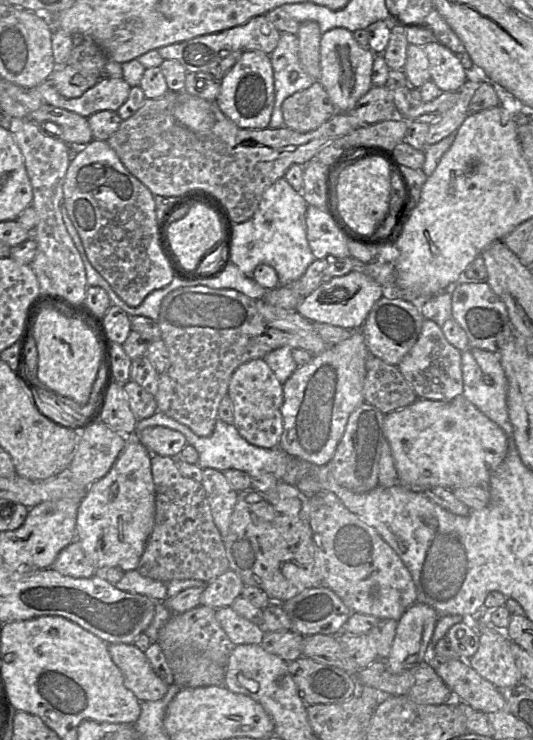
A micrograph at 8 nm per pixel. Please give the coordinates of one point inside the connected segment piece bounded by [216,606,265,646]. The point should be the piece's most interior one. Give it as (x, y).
(240, 630)

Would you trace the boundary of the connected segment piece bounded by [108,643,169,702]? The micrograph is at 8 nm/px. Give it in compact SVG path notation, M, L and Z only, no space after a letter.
M112 643L108 649L123 674L125 686L140 702L158 701L166 695L169 685L158 676L145 653L134 643Z

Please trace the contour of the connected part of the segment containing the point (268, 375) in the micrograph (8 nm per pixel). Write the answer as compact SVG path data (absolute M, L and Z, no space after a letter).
M263 359L250 360L232 374L228 396L233 404L233 425L248 443L265 449L278 448L283 432L283 384Z

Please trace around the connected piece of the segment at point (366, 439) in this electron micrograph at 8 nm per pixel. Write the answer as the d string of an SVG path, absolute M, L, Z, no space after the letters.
M364 402L349 416L344 434L331 461L327 464L333 480L355 493L366 493L379 485L379 458L384 436L385 415Z

